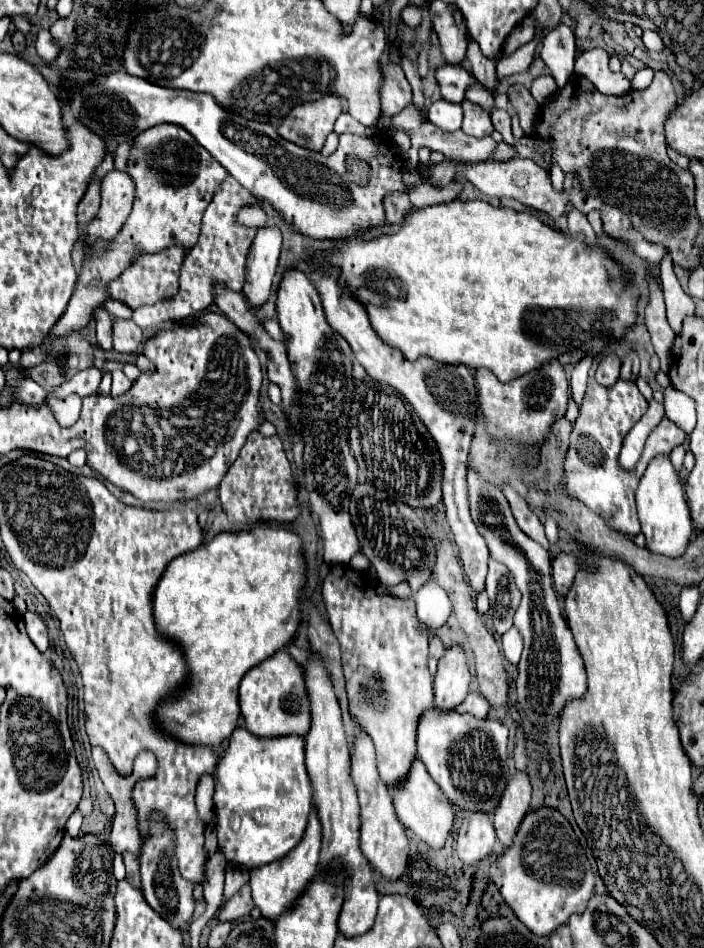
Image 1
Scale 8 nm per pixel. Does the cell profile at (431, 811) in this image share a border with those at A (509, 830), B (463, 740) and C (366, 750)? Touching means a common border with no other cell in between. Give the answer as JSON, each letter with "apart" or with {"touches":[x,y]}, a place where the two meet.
{"A":"apart","B":{"touches":[436,783]},"C":{"touches":[395,812]}}

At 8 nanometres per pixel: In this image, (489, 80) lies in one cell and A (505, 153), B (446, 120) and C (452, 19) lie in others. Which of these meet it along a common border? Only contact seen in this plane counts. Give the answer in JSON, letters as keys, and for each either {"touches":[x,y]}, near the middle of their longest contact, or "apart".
{"A":"apart","B":"apart","C":{"touches":[466,48]}}

